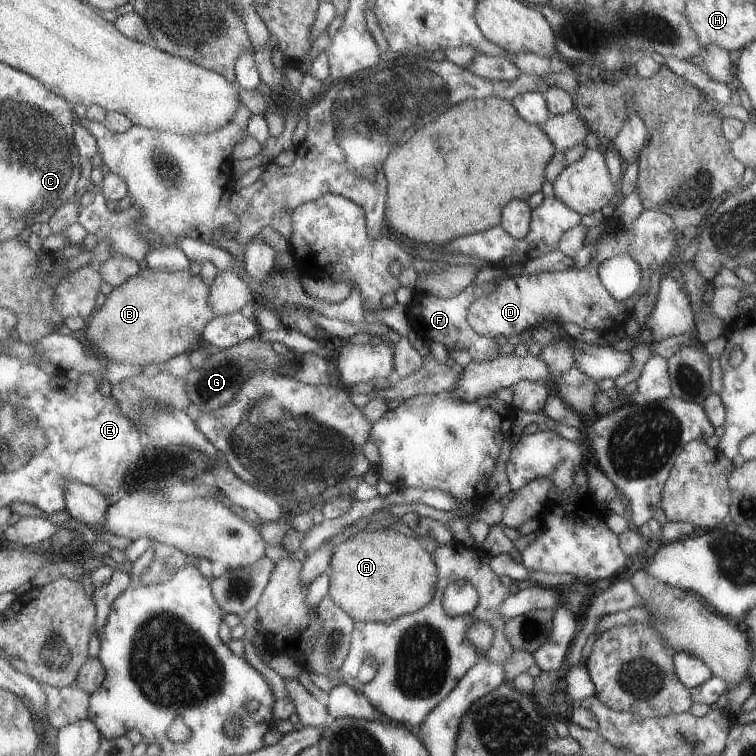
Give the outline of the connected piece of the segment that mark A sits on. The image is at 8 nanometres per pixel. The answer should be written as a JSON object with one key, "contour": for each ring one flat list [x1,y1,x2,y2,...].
{"contour":[[392,528,356,530,333,550,326,573,331,574,329,596,353,618,353,622,391,622,403,614,413,613,433,598,437,580,435,562,429,552,425,551,415,537,403,536]]}

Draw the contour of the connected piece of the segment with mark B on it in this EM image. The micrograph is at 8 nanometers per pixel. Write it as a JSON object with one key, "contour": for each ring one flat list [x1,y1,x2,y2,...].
{"contour":[[145,267,108,294,105,304,88,319,87,339,93,348,97,348,103,356,112,361,131,366,149,366,167,362,172,356,188,353,202,344,206,326,217,315,209,304,211,286,203,280,203,276,193,274,189,267,185,270,153,270]]}

